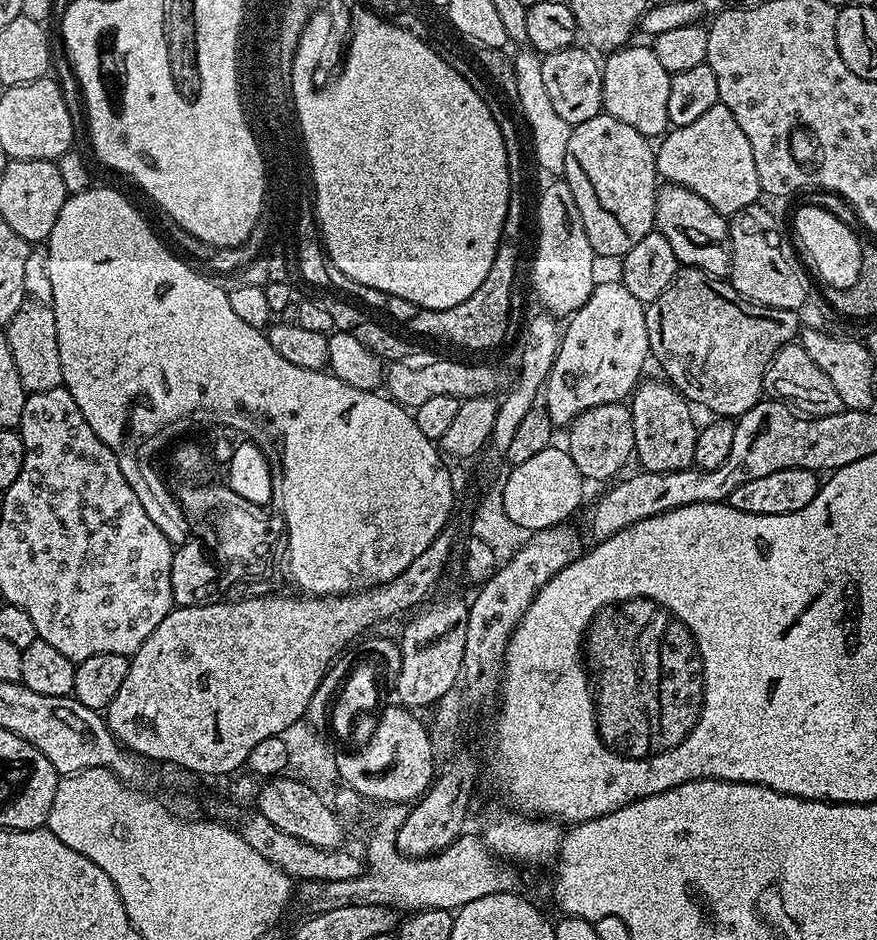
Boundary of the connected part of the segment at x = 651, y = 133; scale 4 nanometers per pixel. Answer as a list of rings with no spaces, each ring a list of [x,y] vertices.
[[[633,43],[631,46],[618,48],[615,52],[609,52],[603,57],[603,111],[607,113],[607,115],[618,118],[618,122],[626,122],[626,126],[634,126],[634,130],[638,130],[638,134],[649,138],[655,138],[655,136],[660,138],[663,137],[670,128],[666,106],[670,102],[670,82],[672,81],[672,76],[666,70],[666,66],[662,66],[662,62],[658,62],[658,54],[654,54],[651,47],[644,45],[643,48],[642,45],[635,44],[636,43]]]

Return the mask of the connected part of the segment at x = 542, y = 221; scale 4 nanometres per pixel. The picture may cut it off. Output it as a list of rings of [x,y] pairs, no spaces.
[[[556,178],[553,184],[544,188],[540,201],[536,204],[536,232],[540,237],[536,240],[536,257],[532,260],[532,288],[540,299],[540,304],[545,313],[553,317],[571,317],[590,298],[596,289],[596,264],[598,257],[592,251],[590,238],[586,238],[586,226],[582,226],[582,214],[578,214],[578,202],[574,202],[574,194],[570,194],[570,186],[563,179]]]

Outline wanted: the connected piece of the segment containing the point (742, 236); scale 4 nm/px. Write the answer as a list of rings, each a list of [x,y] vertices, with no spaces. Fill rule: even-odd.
[[[751,204],[731,217],[728,226],[728,244],[732,249],[731,286],[754,304],[800,310],[808,300],[809,273],[795,251],[784,249],[784,236],[775,218],[762,205]]]

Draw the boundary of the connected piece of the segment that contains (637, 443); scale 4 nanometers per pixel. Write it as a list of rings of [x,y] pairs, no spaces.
[[[645,379],[630,397],[634,422],[634,460],[646,472],[677,472],[694,465],[694,442],[698,424],[692,421],[693,405],[663,379]]]

